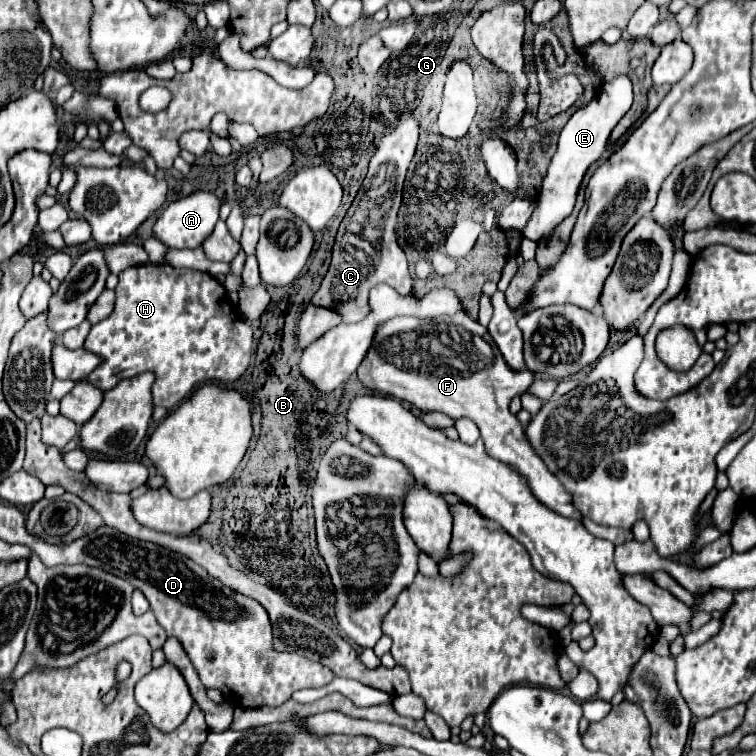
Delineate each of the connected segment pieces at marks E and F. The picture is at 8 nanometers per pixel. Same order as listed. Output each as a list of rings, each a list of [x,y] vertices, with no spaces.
[[[617,76],[617,80],[603,84],[599,94],[587,106],[579,108],[569,118],[567,126],[559,134],[557,152],[551,158],[549,170],[543,178],[543,188],[541,188],[537,206],[533,210],[533,216],[531,216],[525,232],[523,232],[525,238],[535,240],[535,242],[549,240],[553,236],[555,228],[561,224],[561,220],[565,220],[573,212],[577,190],[579,190],[579,184],[581,184],[587,168],[601,158],[601,154],[607,148],[607,140],[609,140],[611,130],[623,118],[623,114],[631,108],[631,104],[633,104],[631,80],[627,76]]]
[[[482,293],[479,307],[478,322],[471,320],[463,310],[447,316],[447,322],[431,320],[431,330],[437,328],[431,336],[423,332],[423,320],[413,316],[399,316],[377,326],[373,344],[357,368],[357,378],[369,390],[405,400],[423,412],[443,412],[455,420],[473,420],[481,430],[489,456],[513,464],[527,476],[533,494],[545,502],[547,508],[581,522],[583,516],[575,508],[571,494],[559,478],[547,470],[545,462],[529,444],[525,426],[509,412],[511,398],[523,394],[535,374],[529,370],[513,372],[505,360],[501,360],[501,352],[497,352],[493,338],[487,328],[483,328],[488,326],[493,314],[490,297]]]

